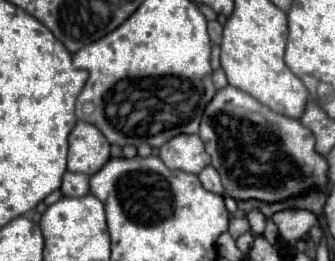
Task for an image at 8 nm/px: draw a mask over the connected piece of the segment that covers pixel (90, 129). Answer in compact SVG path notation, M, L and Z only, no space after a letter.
M77 121L69 135L69 163L67 169L73 173L95 175L109 159L109 141L103 133L85 121Z

